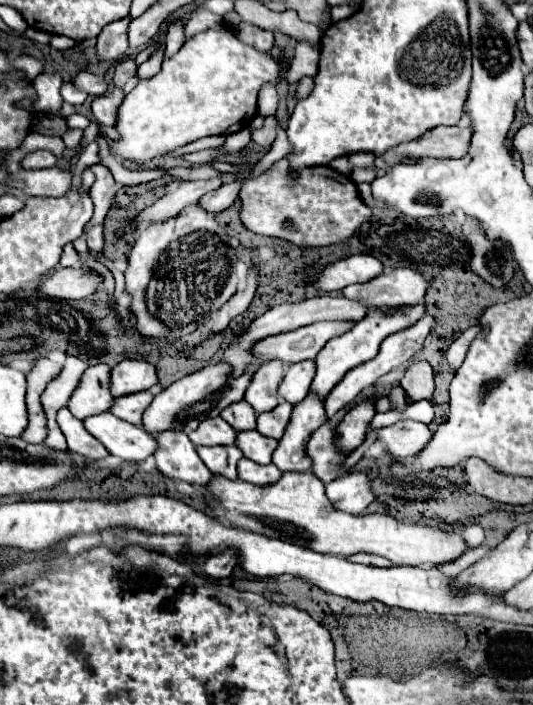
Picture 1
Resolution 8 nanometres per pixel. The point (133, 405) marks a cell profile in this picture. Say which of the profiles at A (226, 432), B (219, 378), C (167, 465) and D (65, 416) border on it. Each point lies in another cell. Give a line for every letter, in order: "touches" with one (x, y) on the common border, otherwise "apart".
A: apart
B: touches (146, 408)
C: apart
D: apart

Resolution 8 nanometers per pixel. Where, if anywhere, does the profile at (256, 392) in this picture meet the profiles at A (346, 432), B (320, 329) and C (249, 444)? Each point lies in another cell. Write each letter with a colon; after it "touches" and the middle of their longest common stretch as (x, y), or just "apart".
A: apart
B: touches (275, 358)
C: apart

